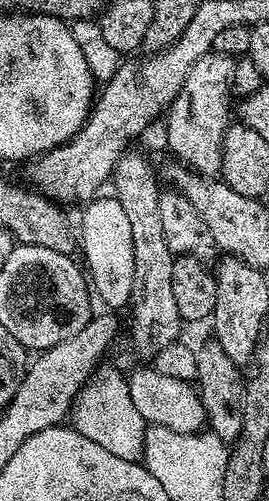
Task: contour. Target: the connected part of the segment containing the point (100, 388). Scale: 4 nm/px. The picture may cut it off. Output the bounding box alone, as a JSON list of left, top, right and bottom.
[69,366,149,462]

